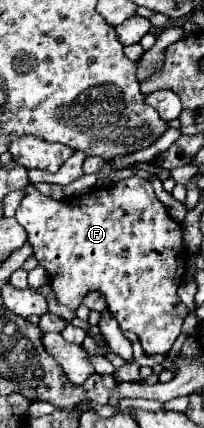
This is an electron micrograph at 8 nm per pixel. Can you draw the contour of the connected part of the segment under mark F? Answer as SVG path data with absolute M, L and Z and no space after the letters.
M134 175L130 179L124 179L120 183L116 183L114 187L108 187L108 189L94 189L92 193L86 193L86 195L80 195L80 197L70 197L70 199L62 199L62 201L56 201L56 199L50 199L46 195L42 195L34 185L28 185L24 189L24 199L16 211L16 221L26 229L28 233L28 243L34 247L34 257L38 259L38 263L48 271L50 275L50 287L54 289L56 293L56 299L60 303L64 303L66 307L70 309L78 309L78 305L82 303L82 299L86 297L86 293L90 291L98 291L104 295L106 303L108 303L108 309L110 313L116 317L118 325L122 331L134 331L144 347L144 351L148 355L166 355L170 351L170 347L174 345L174 341L178 339L180 335L180 327L182 327L182 321L184 317L188 315L188 309L184 303L180 303L178 295L176 295L176 289L180 285L180 279L186 275L186 251L184 251L184 245L182 245L182 227L168 215L168 209L158 201L158 197L154 195L154 189L150 185L150 181Z

